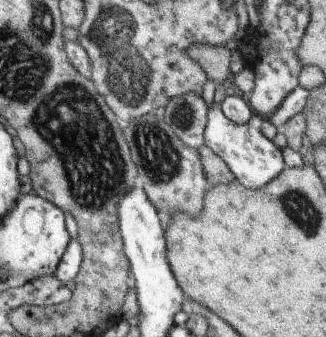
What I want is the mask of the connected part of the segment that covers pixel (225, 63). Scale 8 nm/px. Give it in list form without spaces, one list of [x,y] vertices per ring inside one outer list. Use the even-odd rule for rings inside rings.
[[[195,45],[189,54],[205,68],[208,79],[216,84],[222,84],[230,76],[232,52],[225,47]]]

